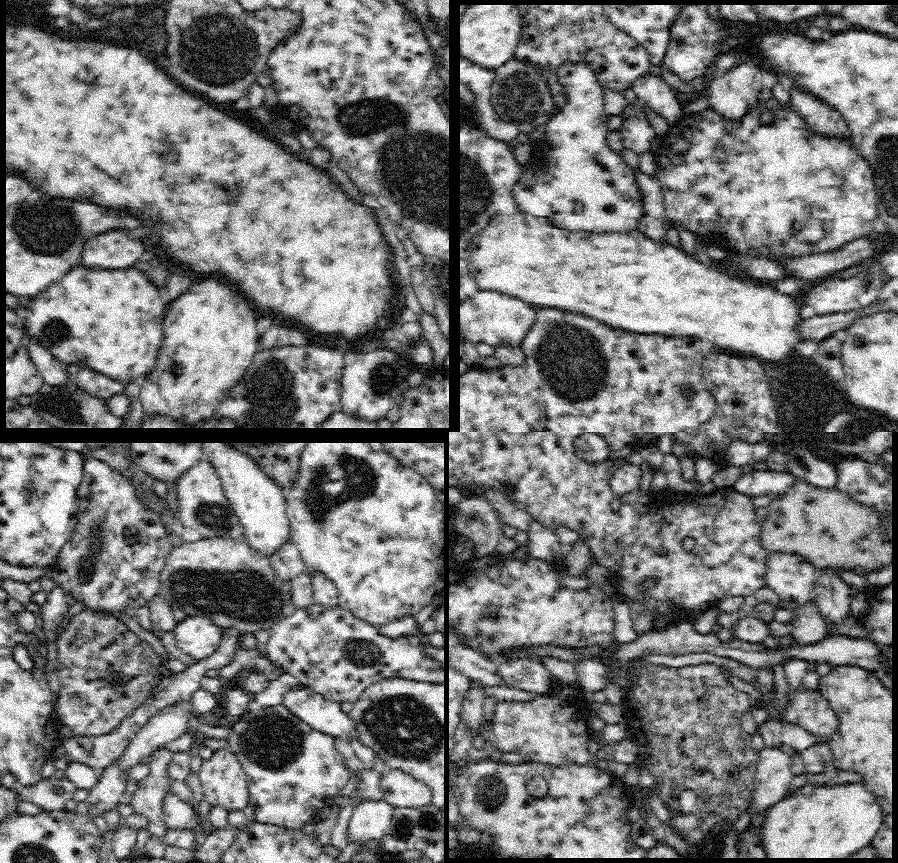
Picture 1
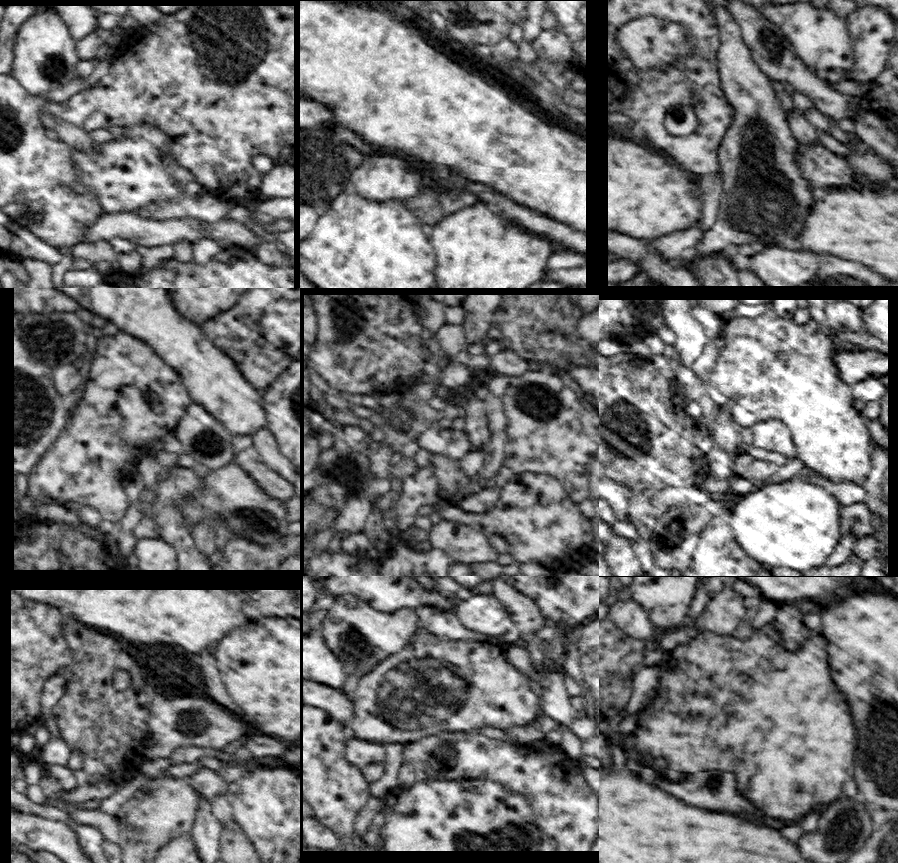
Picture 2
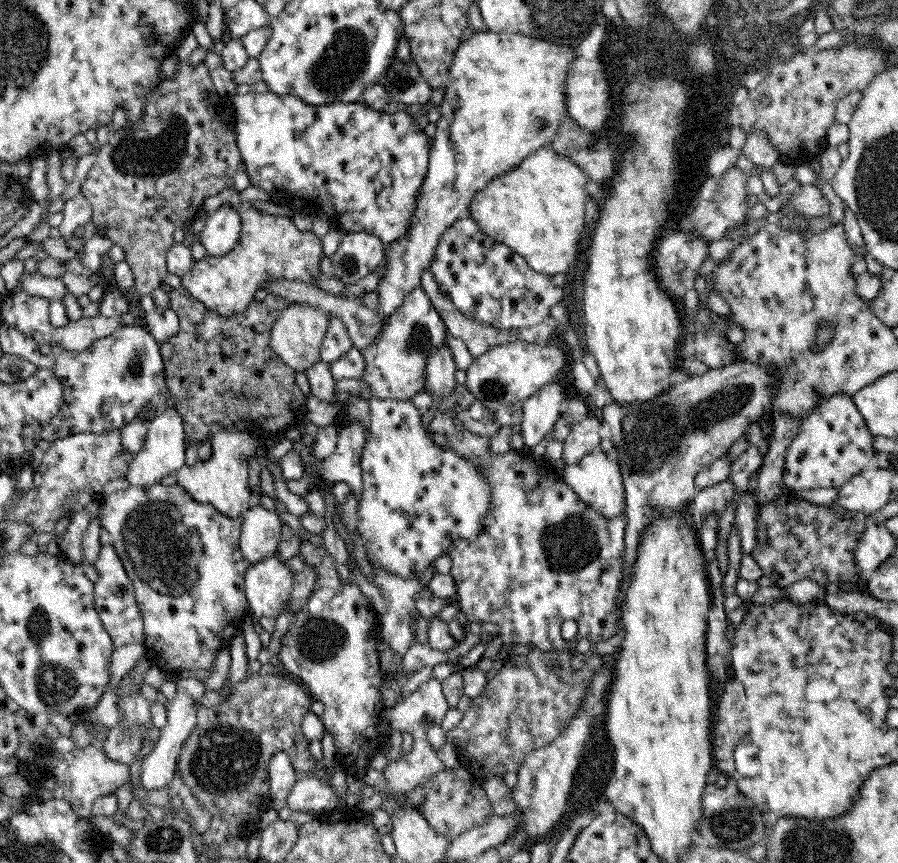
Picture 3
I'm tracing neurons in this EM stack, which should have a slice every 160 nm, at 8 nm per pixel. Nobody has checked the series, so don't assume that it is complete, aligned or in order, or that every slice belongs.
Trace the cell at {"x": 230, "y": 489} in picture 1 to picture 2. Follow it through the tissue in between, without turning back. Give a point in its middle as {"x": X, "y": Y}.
{"x": 375, "y": 256}

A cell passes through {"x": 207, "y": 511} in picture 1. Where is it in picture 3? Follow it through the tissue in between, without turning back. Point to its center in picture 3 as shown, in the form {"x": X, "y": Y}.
{"x": 358, "y": 254}

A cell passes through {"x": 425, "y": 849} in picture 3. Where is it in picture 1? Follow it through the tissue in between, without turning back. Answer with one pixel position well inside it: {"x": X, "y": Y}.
{"x": 793, "y": 579}

